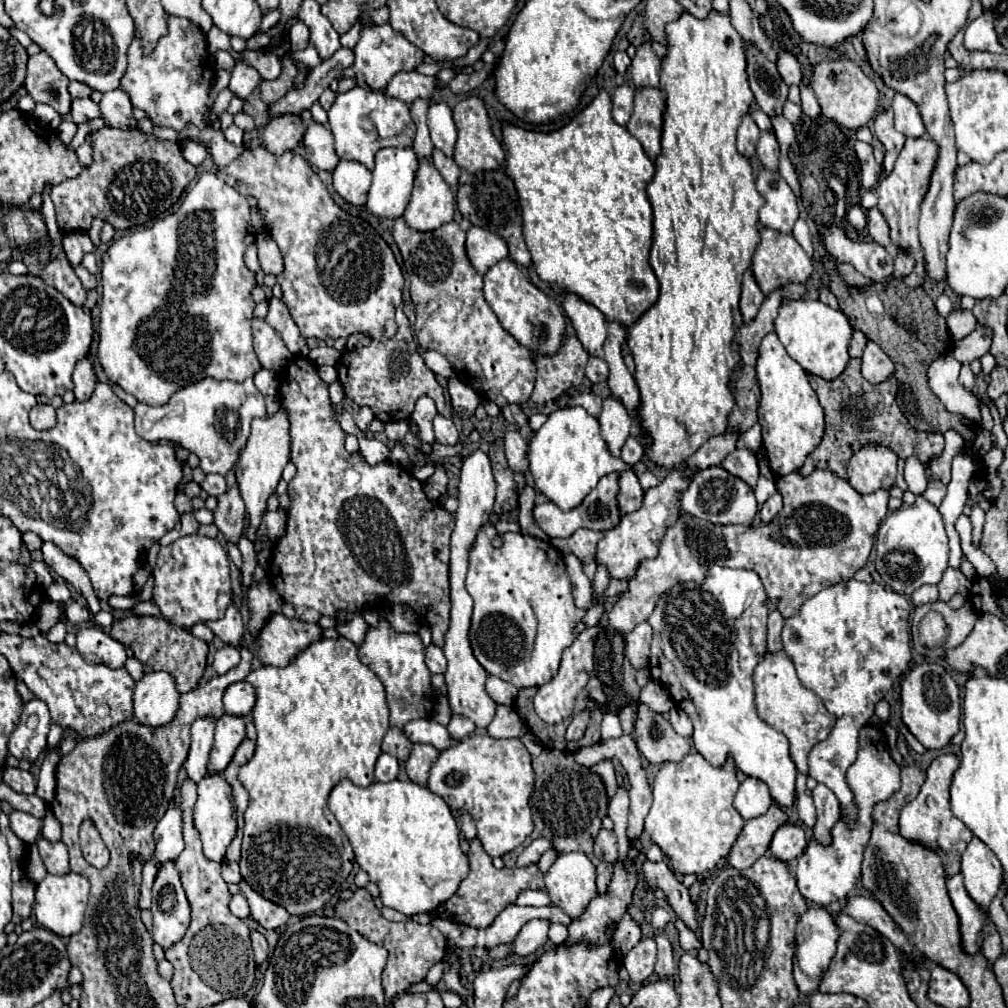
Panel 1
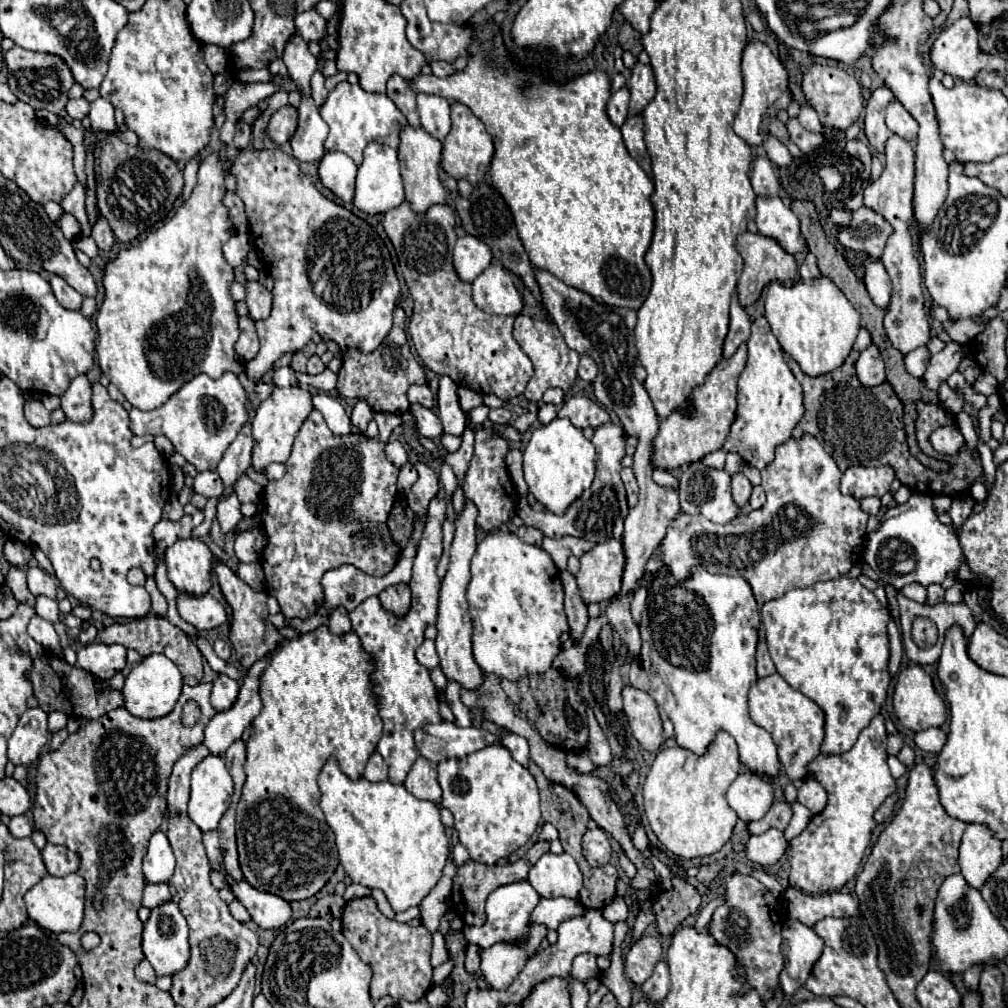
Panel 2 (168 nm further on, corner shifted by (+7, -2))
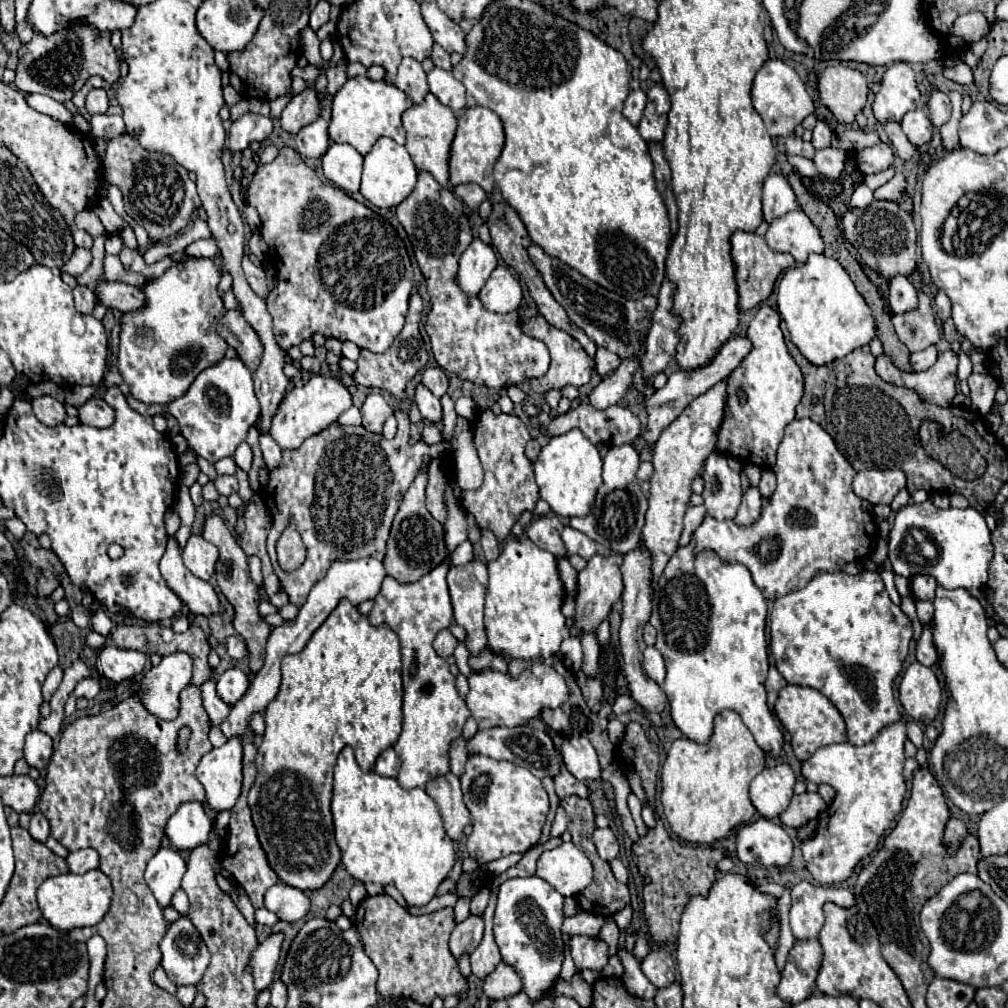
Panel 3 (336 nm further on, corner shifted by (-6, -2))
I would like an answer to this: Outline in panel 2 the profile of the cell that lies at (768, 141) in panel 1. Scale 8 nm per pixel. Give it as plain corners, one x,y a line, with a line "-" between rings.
756,157
752,163
752,187
756,195
776,195
780,181
770,165
768,157

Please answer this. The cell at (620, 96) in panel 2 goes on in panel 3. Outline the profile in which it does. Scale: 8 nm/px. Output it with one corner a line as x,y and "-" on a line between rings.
641,89
631,91
629,97
625,99
623,115
625,115
633,125
637,125
637,123
641,121
641,115
643,115
645,103
647,103
647,95
645,95
645,91
641,91

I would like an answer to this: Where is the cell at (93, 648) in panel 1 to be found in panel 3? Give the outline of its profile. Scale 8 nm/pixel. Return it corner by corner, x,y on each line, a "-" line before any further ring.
105,645
99,651
97,667
99,667
99,673
109,681
121,683
141,673
145,667
145,661
147,661
147,655
141,651
127,651
127,649
117,649
113,645

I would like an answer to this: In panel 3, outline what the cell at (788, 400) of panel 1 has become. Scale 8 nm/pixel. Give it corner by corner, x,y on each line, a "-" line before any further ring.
761,305
747,327
747,339
753,343
749,355
727,377
725,419
719,429
717,451
757,467
773,467
777,445
783,429
795,419
795,407
803,395
803,375
787,351
779,329
779,313
769,305

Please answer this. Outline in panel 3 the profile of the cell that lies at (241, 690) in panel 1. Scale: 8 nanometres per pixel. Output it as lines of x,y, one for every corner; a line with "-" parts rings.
233,667
233,669
227,669
225,673
219,675
219,681
217,681
217,695
227,703
227,705
235,705
243,695
245,691
249,689
249,677

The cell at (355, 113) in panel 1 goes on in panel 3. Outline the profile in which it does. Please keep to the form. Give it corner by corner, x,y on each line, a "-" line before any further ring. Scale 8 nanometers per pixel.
367,75
351,77
335,95
333,95
333,115
329,125
329,137
335,143
349,143
361,155
367,155
373,143
379,137
391,137
398,144
405,144
405,131
401,125
401,113
411,107
413,101
395,85
385,81
373,81

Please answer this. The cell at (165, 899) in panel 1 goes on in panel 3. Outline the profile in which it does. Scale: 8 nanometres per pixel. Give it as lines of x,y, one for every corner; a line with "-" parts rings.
187,917
169,925
161,941
161,953
161,967
177,987
201,983
211,959
199,931

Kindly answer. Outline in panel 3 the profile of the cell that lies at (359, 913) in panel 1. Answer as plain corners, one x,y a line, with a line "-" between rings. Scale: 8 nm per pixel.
365,897
355,915
355,927
361,935
365,953
379,971
377,991
385,999
411,997
421,1005
431,1005
433,997
457,995
467,999
467,979
461,975
455,957
449,951
449,935
455,927
455,911
445,907
429,915
409,915
393,897

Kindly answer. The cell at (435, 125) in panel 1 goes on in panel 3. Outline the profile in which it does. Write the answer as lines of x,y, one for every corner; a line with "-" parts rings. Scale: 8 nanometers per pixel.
433,67
429,73
429,89
431,93
443,103
449,105
453,111
461,111
465,107
465,87
461,81
453,77
451,71
441,67

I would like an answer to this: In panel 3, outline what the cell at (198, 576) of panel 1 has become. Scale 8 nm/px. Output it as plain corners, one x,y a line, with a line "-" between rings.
191,535
187,545
183,547
185,567
199,579
209,581
217,559
219,559
217,547
211,545
209,541
205,541
201,535

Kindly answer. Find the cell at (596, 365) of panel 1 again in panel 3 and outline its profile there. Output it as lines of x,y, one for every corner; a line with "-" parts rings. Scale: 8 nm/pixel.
603,347
597,349
597,355
595,355
595,367
597,367
597,373
599,373
601,377
605,377
607,373
615,371
615,369
619,367
619,363
621,363
619,355
615,355
615,353
611,353
611,351
603,349

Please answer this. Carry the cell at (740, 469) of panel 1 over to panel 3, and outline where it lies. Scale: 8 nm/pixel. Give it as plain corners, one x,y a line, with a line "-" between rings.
749,487
749,491
743,495
743,501
739,505
739,511
735,515
735,523
737,525
753,525
761,515
761,495
757,487

